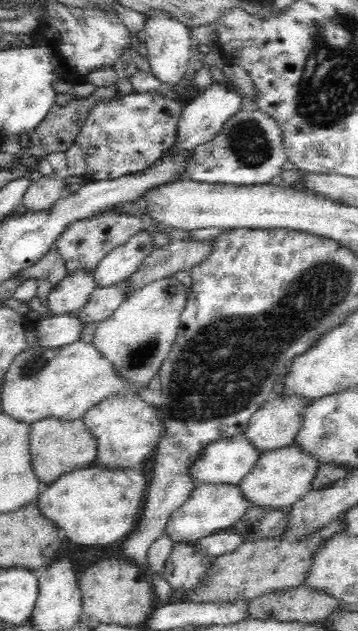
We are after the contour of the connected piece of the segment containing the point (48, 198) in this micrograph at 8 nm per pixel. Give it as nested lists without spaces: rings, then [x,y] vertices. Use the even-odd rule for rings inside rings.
[[[54,172],[49,176],[40,176],[26,188],[21,204],[28,212],[46,211],[64,197],[66,187],[66,180]]]

